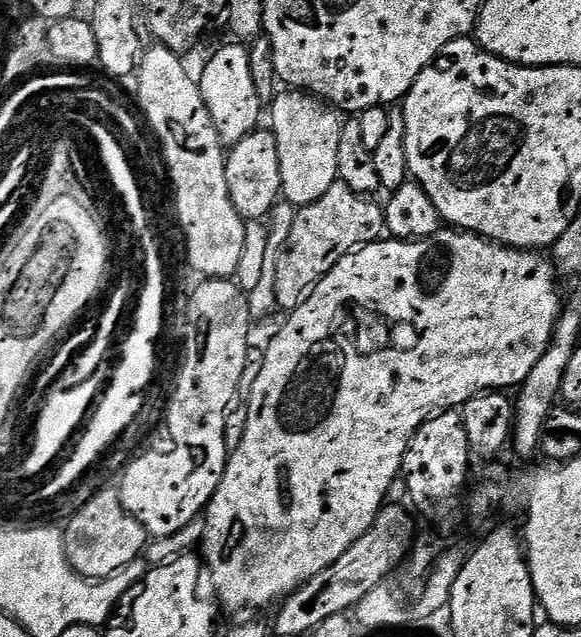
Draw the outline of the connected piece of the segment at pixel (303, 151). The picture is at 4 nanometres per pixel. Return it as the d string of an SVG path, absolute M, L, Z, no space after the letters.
M288 88L276 93L269 106L269 120L270 116L281 164L282 195L297 208L312 204L338 179L337 151L342 121L338 120L338 113L318 97Z

